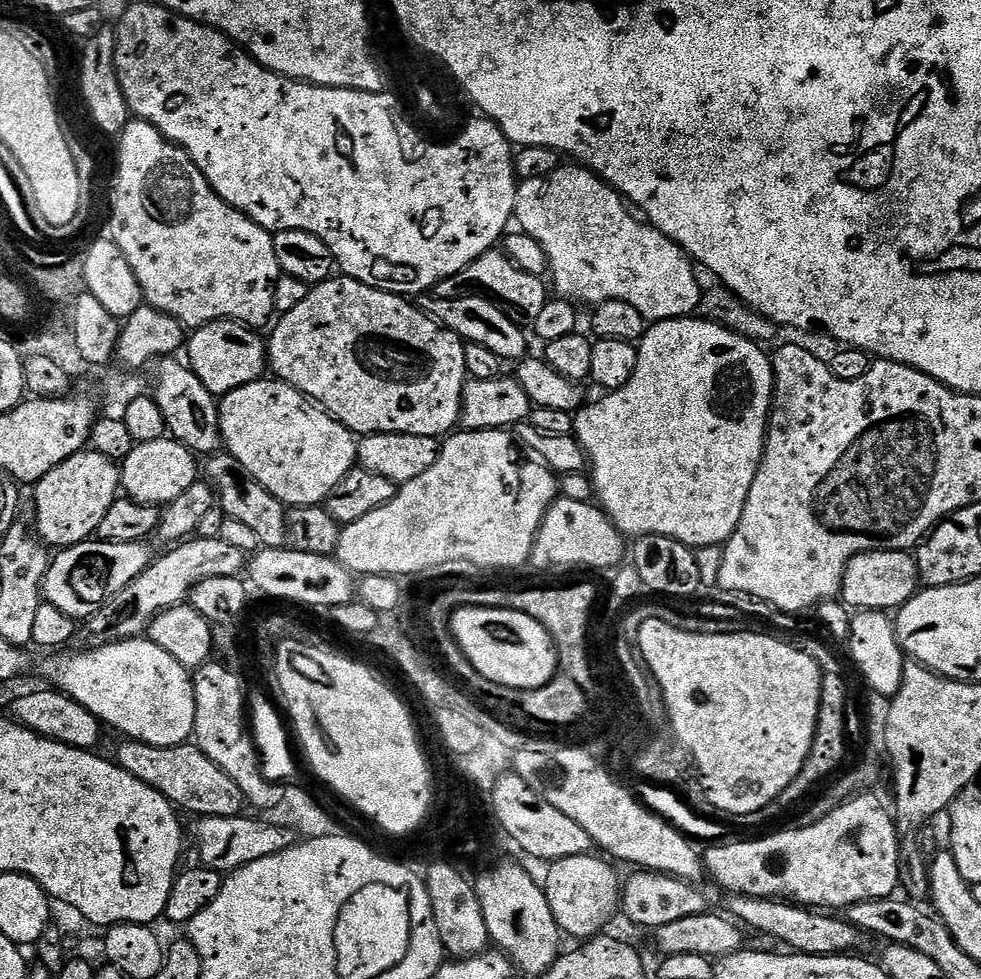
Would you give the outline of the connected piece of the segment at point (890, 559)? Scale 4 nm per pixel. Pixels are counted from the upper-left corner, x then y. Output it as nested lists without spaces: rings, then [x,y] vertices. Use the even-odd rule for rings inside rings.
[[[911,551],[863,552],[855,556],[846,566],[840,596],[849,609],[880,611],[888,614],[910,602],[910,598],[921,591],[921,588],[917,557]]]

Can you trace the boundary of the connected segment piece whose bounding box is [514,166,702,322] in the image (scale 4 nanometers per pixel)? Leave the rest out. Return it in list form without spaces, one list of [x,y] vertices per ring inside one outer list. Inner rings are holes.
[[[561,166],[554,174],[546,174],[546,178],[525,180],[516,189],[515,223],[519,231],[539,242],[548,255],[550,277],[556,283],[555,295],[587,306],[611,300],[626,302],[649,322],[691,317],[699,309],[702,287],[696,281],[697,269],[690,257],[655,226],[639,224],[624,197],[596,173],[583,166],[571,167]]]

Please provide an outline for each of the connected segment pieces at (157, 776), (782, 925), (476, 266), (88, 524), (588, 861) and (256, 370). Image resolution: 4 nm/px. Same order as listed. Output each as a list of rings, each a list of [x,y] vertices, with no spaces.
[[[127,738],[119,742],[121,744],[114,755],[115,763],[134,774],[134,778],[146,782],[146,786],[158,790],[158,794],[162,794],[181,813],[193,812],[193,817],[199,818],[238,816],[245,811],[246,801],[242,790],[238,790],[238,782],[234,782],[234,778],[230,778],[222,766],[214,766],[214,762],[210,762],[210,758],[206,758],[195,743],[159,748]]]
[[[732,894],[727,899],[726,912],[729,917],[735,918],[745,929],[752,928],[753,933],[770,934],[771,937],[779,937],[787,941],[787,944],[793,945],[802,956],[852,954],[857,951],[856,947],[859,946],[860,939],[862,939],[860,929],[853,926],[846,918],[840,917],[839,920],[836,917],[839,915],[836,914],[825,914],[820,910],[809,910],[807,907],[797,906],[792,902],[777,902],[775,899],[762,896]]]
[[[493,250],[470,262],[470,266],[466,266],[458,274],[438,282],[434,296],[438,300],[482,298],[498,306],[515,324],[528,326],[538,318],[538,314],[542,314],[542,306],[546,306],[550,299],[550,292],[544,289],[544,282],[539,276],[526,274],[526,270],[518,270],[518,266],[510,262],[503,250]]]
[[[91,450],[76,452],[70,458],[66,458],[66,462],[54,466],[54,470],[47,472],[41,480],[37,480],[34,491],[36,491],[36,524],[34,520],[36,535],[45,545],[53,549],[73,548],[75,544],[91,540],[99,533],[110,506],[121,495],[122,468],[117,461],[106,458],[106,454],[98,454]]]
[[[588,853],[558,859],[547,867],[549,870],[544,877],[547,900],[551,904],[556,924],[567,937],[591,939],[605,929],[603,927],[615,912],[617,915],[622,882],[611,866],[614,867],[605,857]]]
[[[215,320],[195,329],[186,340],[186,364],[194,375],[212,392],[222,398],[250,382],[261,379],[268,368],[268,345],[259,331],[235,320]]]

